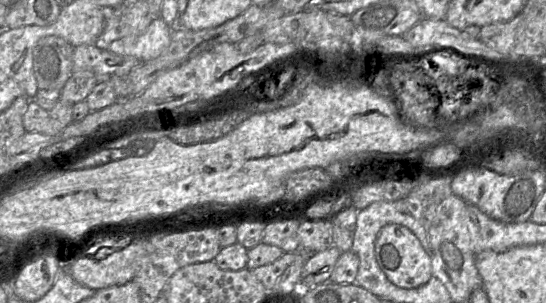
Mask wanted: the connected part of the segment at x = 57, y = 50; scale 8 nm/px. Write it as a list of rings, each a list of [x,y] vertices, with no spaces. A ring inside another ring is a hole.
[[[48,35],[40,38],[32,51],[32,70],[39,90],[61,90],[73,73],[74,47],[64,39]]]

